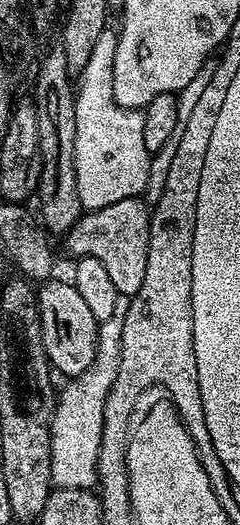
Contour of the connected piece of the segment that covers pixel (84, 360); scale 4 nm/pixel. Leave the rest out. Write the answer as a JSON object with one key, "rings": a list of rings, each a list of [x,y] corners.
{"rings":[[[51,277],[38,288],[39,328],[43,334],[43,348],[52,368],[63,375],[84,375],[93,365],[97,353],[100,323],[93,317],[87,302],[77,293],[74,282]]]}

